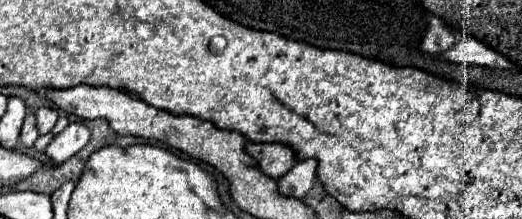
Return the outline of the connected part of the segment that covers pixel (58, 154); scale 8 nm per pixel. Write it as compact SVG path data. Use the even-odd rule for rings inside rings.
M71 123L63 133L59 133L45 149L51 165L61 165L81 151L89 141L89 131L83 123Z

